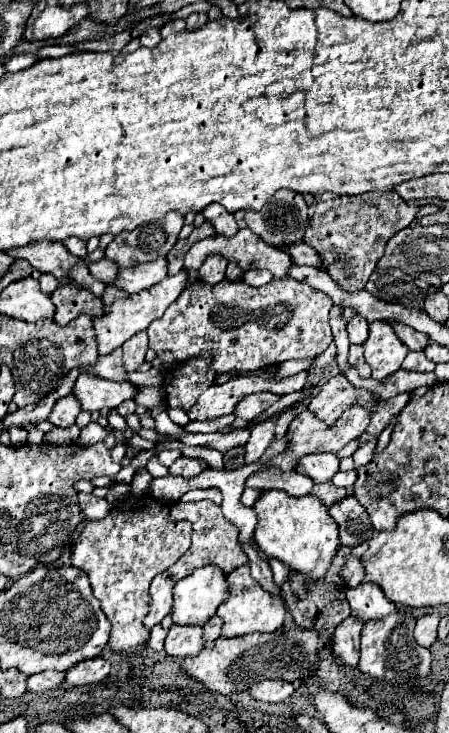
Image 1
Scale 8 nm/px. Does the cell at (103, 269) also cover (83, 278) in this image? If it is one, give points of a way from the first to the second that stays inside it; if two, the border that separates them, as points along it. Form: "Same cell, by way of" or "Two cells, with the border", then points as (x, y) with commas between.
Two cells, with the border (86, 262), (90, 274), (94, 276), (94, 278), (100, 280), (100, 282), (104, 282), (104, 284), (107, 285)

